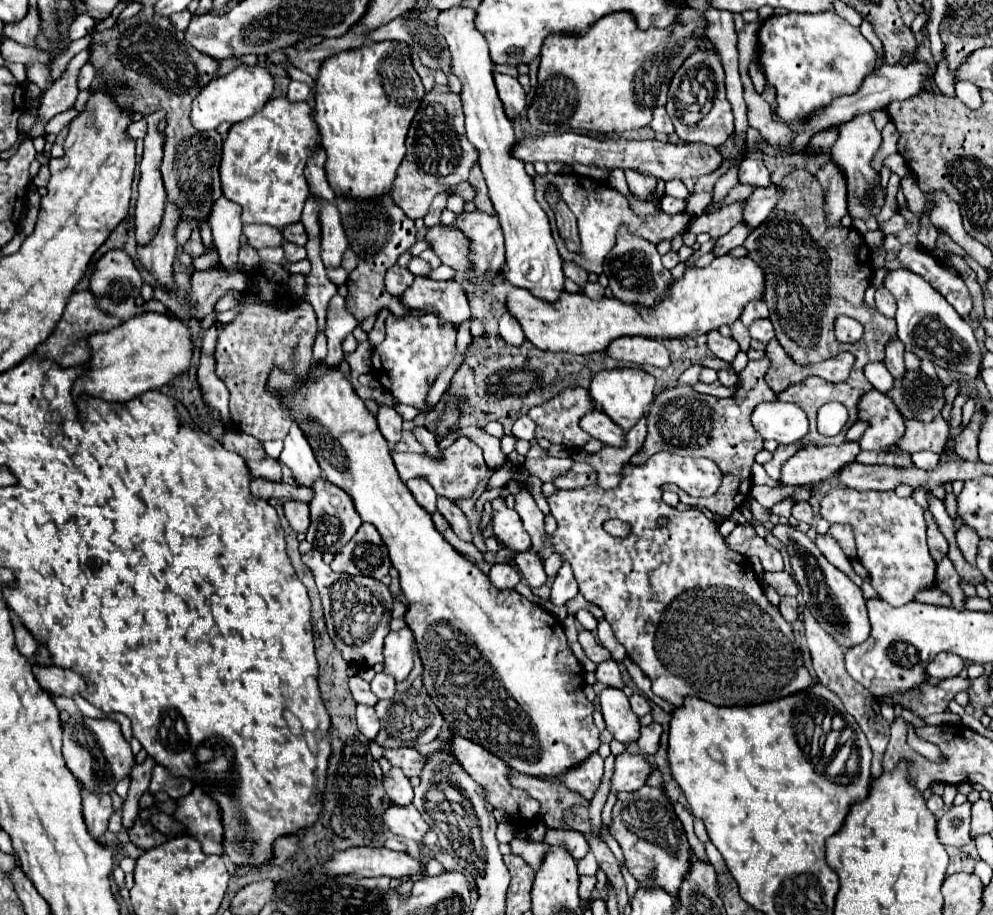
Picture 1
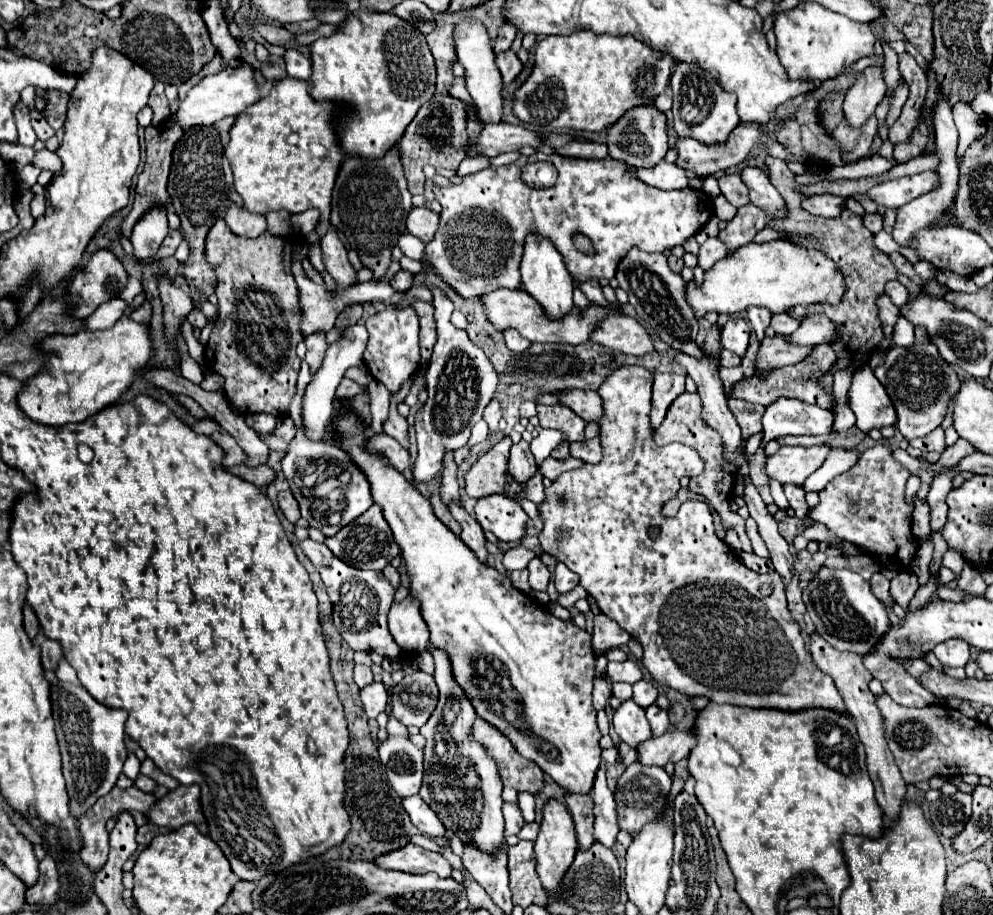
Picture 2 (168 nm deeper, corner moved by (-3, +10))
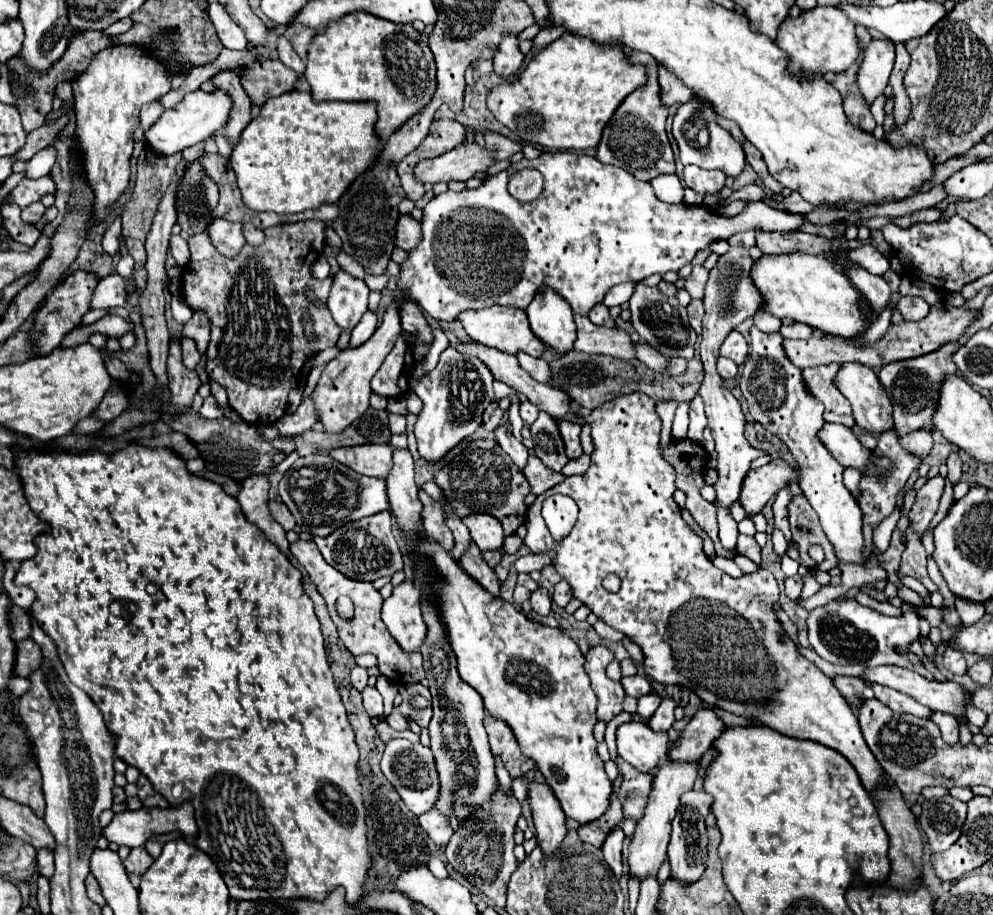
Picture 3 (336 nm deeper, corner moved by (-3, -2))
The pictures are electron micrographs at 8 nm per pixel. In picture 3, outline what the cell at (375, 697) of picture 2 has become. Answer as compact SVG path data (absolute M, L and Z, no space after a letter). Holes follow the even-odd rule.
M367 686L361 694L363 694L363 706L365 706L367 714L371 718L381 718L381 714L383 714L383 698L377 692L377 688Z

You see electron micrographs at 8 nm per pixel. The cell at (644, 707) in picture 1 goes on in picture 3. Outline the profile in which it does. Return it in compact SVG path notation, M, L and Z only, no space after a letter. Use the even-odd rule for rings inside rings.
M647 694L647 696L639 698L639 706L637 706L637 714L639 714L641 718L651 718L651 716L653 716L653 712L657 710L659 702L661 702L661 698L659 698L657 694Z

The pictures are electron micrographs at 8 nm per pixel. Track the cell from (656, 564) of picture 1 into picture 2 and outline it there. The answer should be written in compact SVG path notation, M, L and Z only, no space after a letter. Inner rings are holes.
M623 366L617 372L613 372L597 390L601 400L603 400L603 416L597 422L599 424L599 438L601 438L601 448L603 448L603 458L597 464L583 464L571 472L563 472L559 478L553 480L553 484L549 488L545 488L547 496L543 500L543 504L539 504L539 516L543 520L543 530L539 532L539 542L541 548L551 554L557 562L563 562L569 570L573 570L579 576L579 584L595 598L599 610L609 616L615 618L617 624L621 628L625 628L633 638L639 640L639 644L643 646L643 666L651 672L651 676L661 682L671 686L673 690L685 692L689 696L707 696L709 700L717 702L717 704L737 704L737 706L747 706L747 708L773 708L773 710L783 710L783 712L801 712L803 708L827 708L833 712L841 712L847 714L843 698L839 696L839 690L835 688L835 682L831 676L827 676L825 672L821 672L815 662L811 660L811 654L805 650L805 642L801 638L799 626L797 622L791 618L789 608L787 608L787 600L785 600L785 584L783 578L777 572L771 574L755 574L753 570L745 568L739 560L737 554L723 542L717 538L715 530L713 530L713 518L711 518L711 510L706 503L701 501L688 501L688 508L679 508L679 512L675 516L665 516L661 514L665 502L669 502L671 498L675 498L677 490L679 490L679 480L681 476L697 476L703 472L703 460L699 458L699 454L685 446L685 444L669 444L669 446L657 446L653 442L653 428L649 422L649 412L651 412L651 384L653 384L653 374L641 366ZM559 496L565 496L565 504L559 504ZM651 528L659 530L659 536L651 536ZM763 582L771 582L775 586L773 594L769 598L763 598L757 590L757 586L761 586ZM695 584L695 586L689 586Z

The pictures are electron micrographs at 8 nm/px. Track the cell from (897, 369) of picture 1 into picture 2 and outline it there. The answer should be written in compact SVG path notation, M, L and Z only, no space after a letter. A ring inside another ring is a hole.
M881 294L877 298L877 306L879 306L879 318L881 318L881 328L883 328L883 334L889 338L891 332L893 332L893 324L897 322L897 318L901 316L899 314L899 308L895 304L891 304L891 298L887 294Z

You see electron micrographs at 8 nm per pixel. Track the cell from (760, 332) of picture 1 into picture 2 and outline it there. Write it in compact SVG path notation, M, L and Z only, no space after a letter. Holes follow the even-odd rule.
M789 312L783 314L773 314L771 318L771 328L779 334L793 334L799 328L799 320L793 318Z

